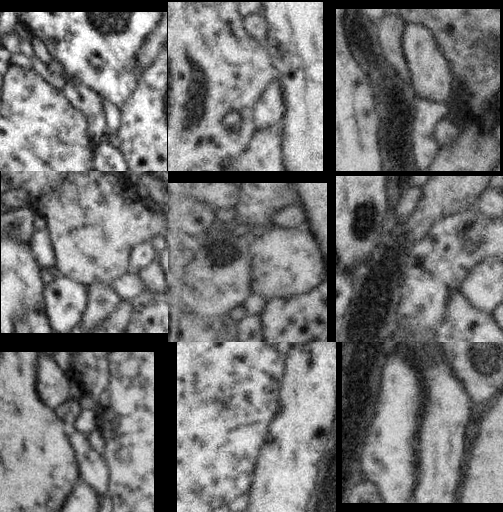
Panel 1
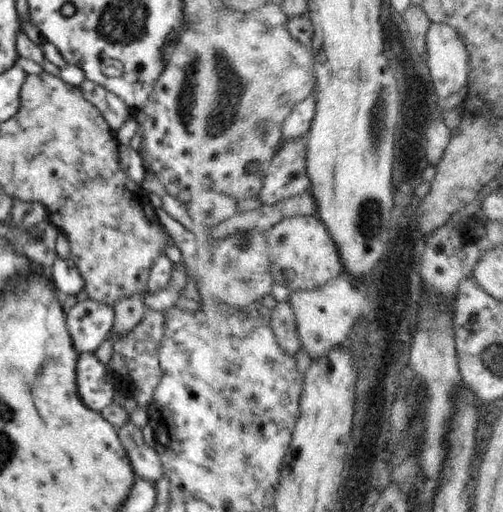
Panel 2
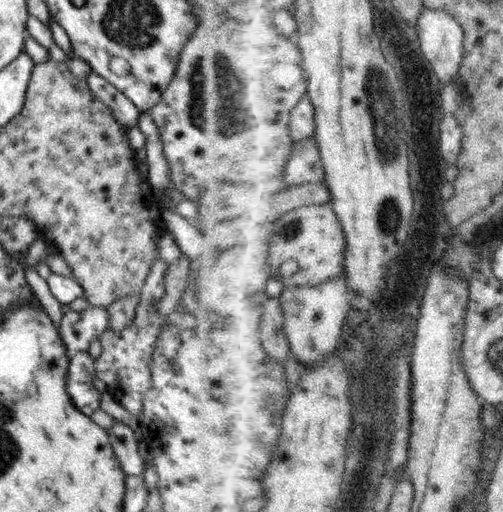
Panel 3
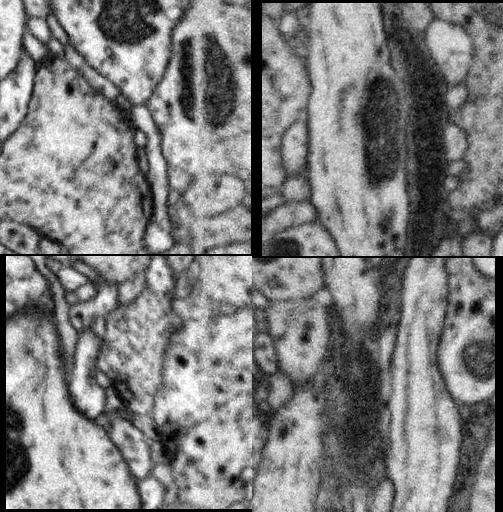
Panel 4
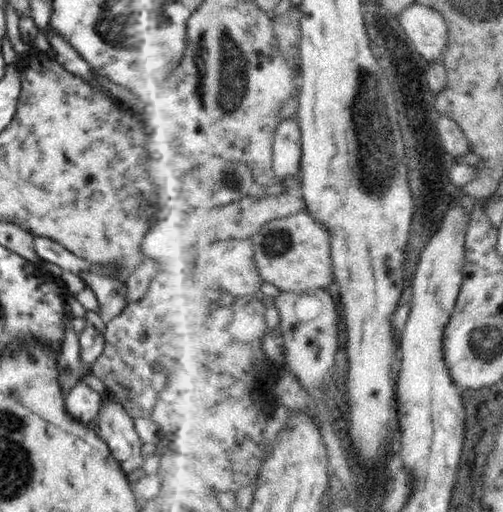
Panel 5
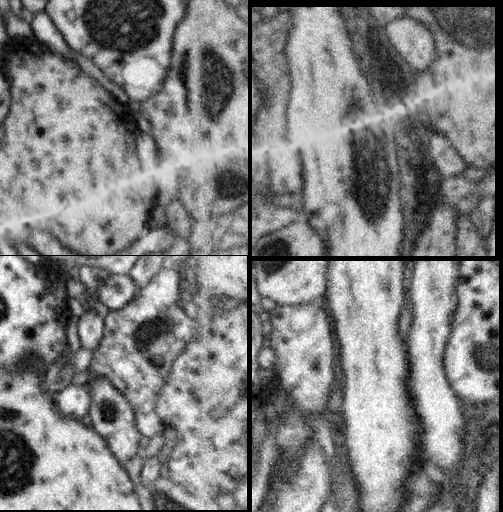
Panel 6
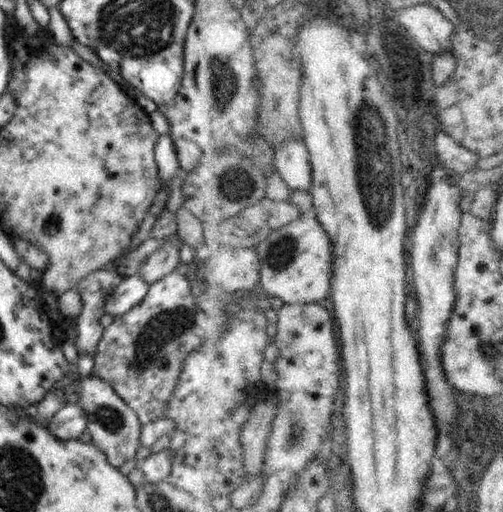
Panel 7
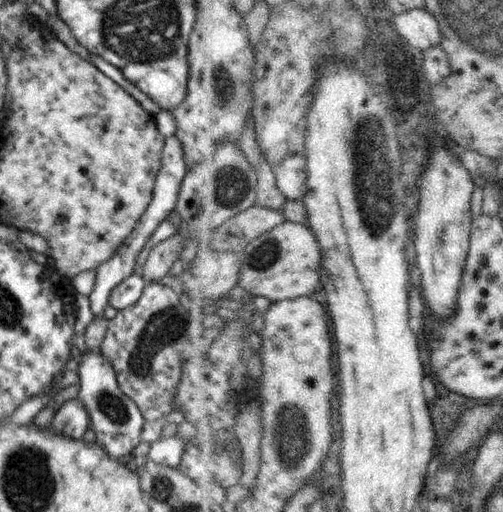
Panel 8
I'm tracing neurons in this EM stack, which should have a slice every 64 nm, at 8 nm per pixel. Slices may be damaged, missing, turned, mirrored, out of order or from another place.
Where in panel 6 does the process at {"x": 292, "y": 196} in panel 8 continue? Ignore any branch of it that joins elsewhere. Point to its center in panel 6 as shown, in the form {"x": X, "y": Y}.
{"x": 288, "y": 175}

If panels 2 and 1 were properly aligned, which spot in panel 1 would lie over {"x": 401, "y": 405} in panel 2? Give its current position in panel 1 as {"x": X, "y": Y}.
{"x": 382, "y": 397}

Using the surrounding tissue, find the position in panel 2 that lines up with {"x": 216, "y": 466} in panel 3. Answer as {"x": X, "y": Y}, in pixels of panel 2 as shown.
{"x": 227, "y": 461}

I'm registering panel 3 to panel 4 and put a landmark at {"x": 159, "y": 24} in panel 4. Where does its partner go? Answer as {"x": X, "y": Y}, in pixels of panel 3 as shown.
{"x": 167, "y": 39}

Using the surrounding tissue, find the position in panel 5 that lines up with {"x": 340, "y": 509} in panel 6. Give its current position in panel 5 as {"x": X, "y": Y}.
{"x": 335, "y": 502}

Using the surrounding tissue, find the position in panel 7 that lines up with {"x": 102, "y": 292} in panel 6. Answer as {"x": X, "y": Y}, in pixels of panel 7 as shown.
{"x": 100, "y": 302}

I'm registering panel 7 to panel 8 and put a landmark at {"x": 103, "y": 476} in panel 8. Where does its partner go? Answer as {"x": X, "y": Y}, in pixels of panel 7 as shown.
{"x": 98, "y": 482}

